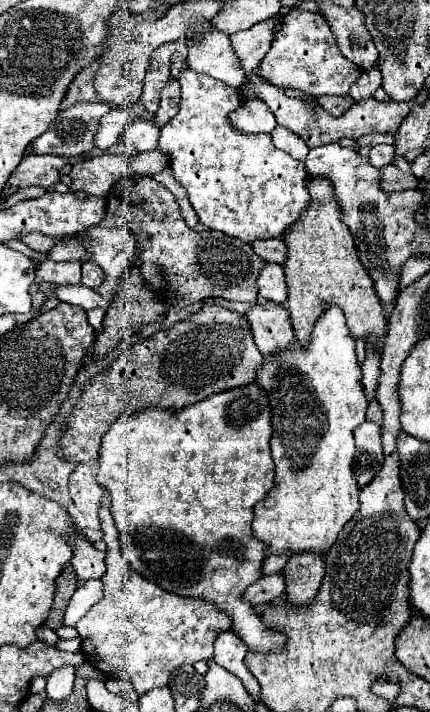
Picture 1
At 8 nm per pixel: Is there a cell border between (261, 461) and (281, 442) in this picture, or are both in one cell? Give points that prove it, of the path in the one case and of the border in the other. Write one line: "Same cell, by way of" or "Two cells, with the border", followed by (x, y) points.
Two cells, with the border (266, 390), (272, 412), (271, 424), (273, 435), (270, 445), (271, 456), (275, 465), (275, 477), (274, 487), (254, 507), (254, 515)

